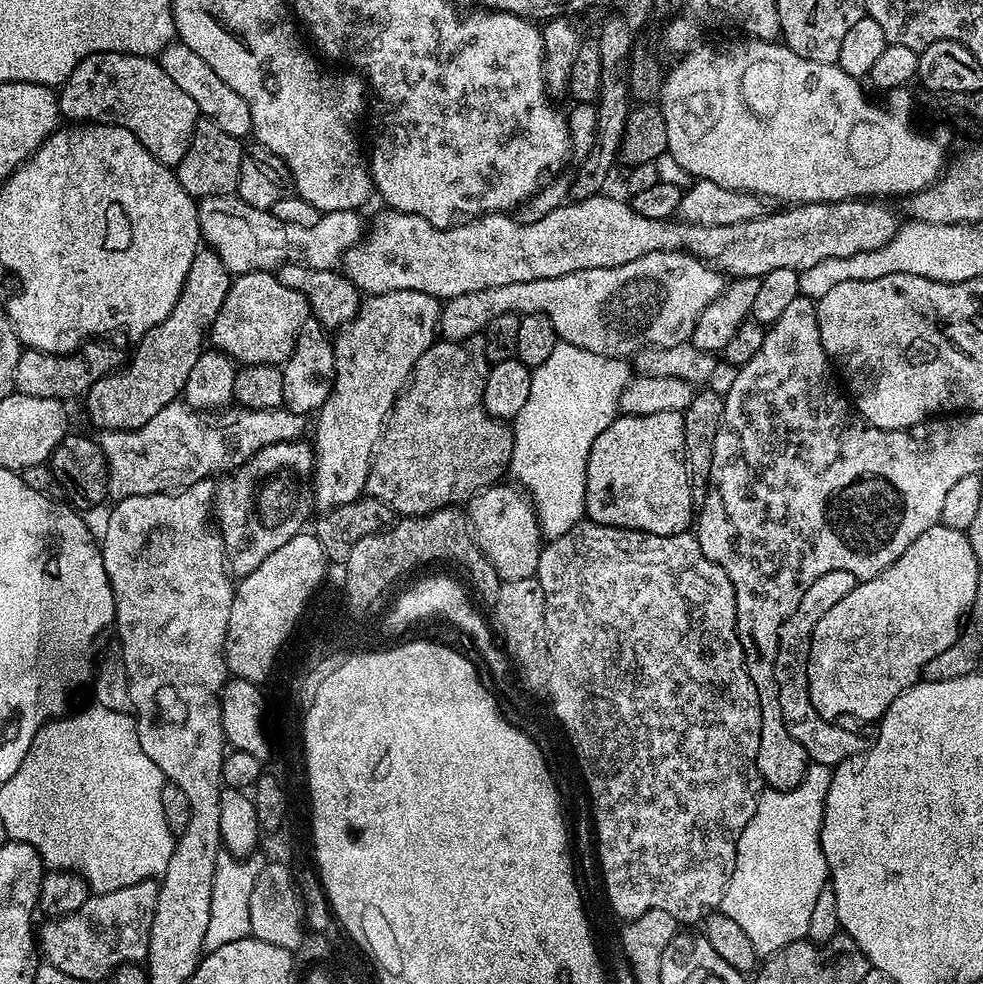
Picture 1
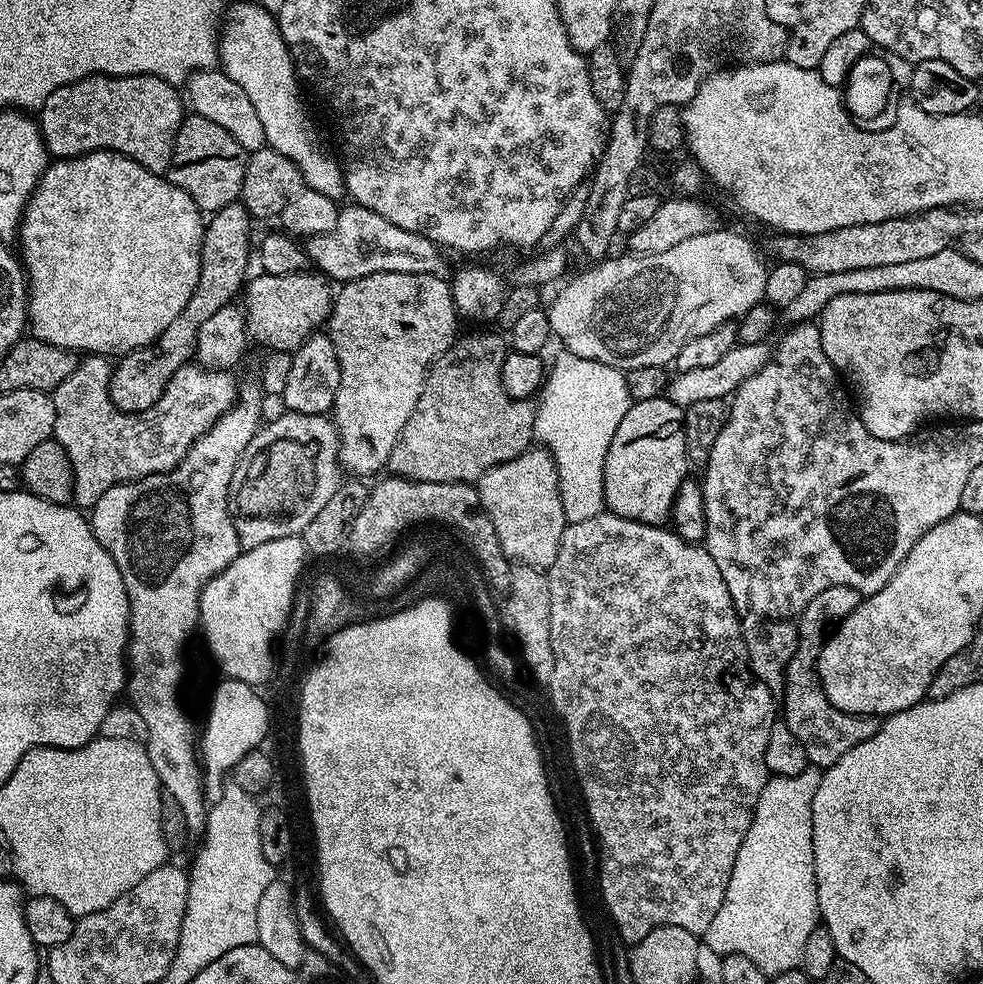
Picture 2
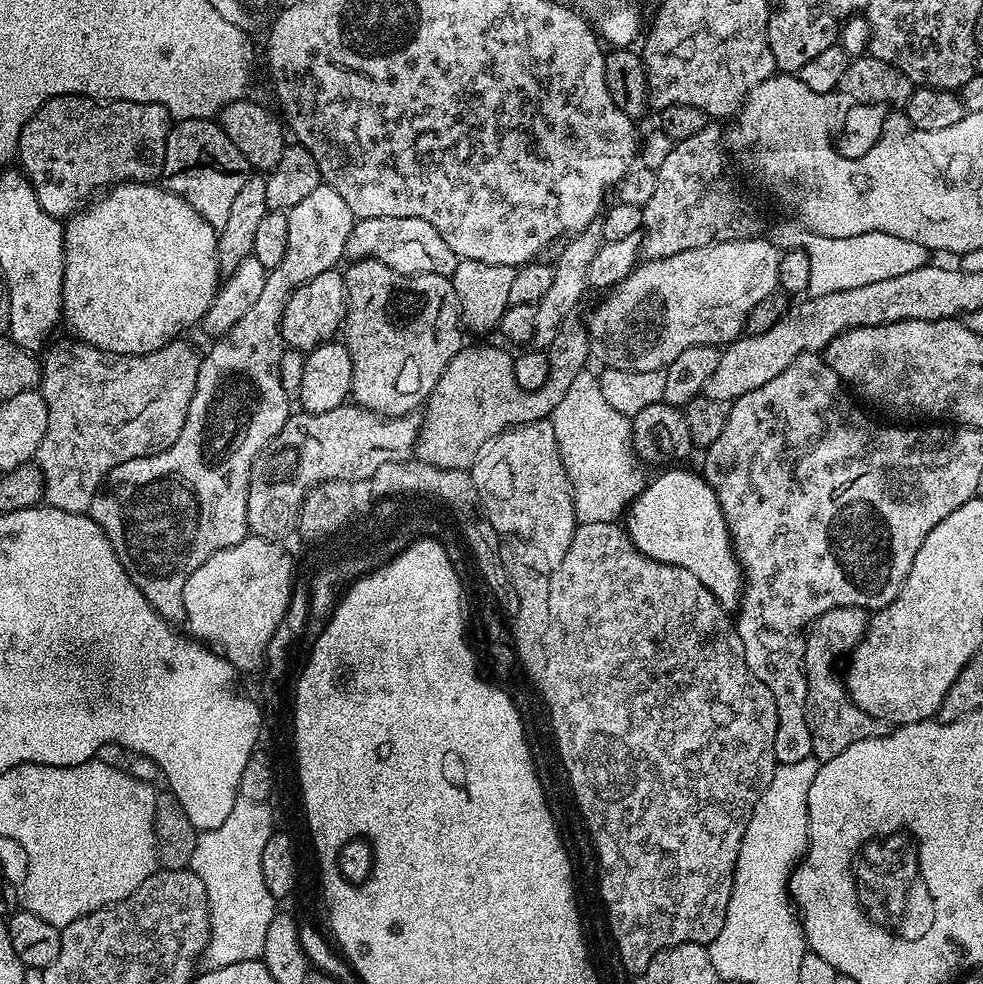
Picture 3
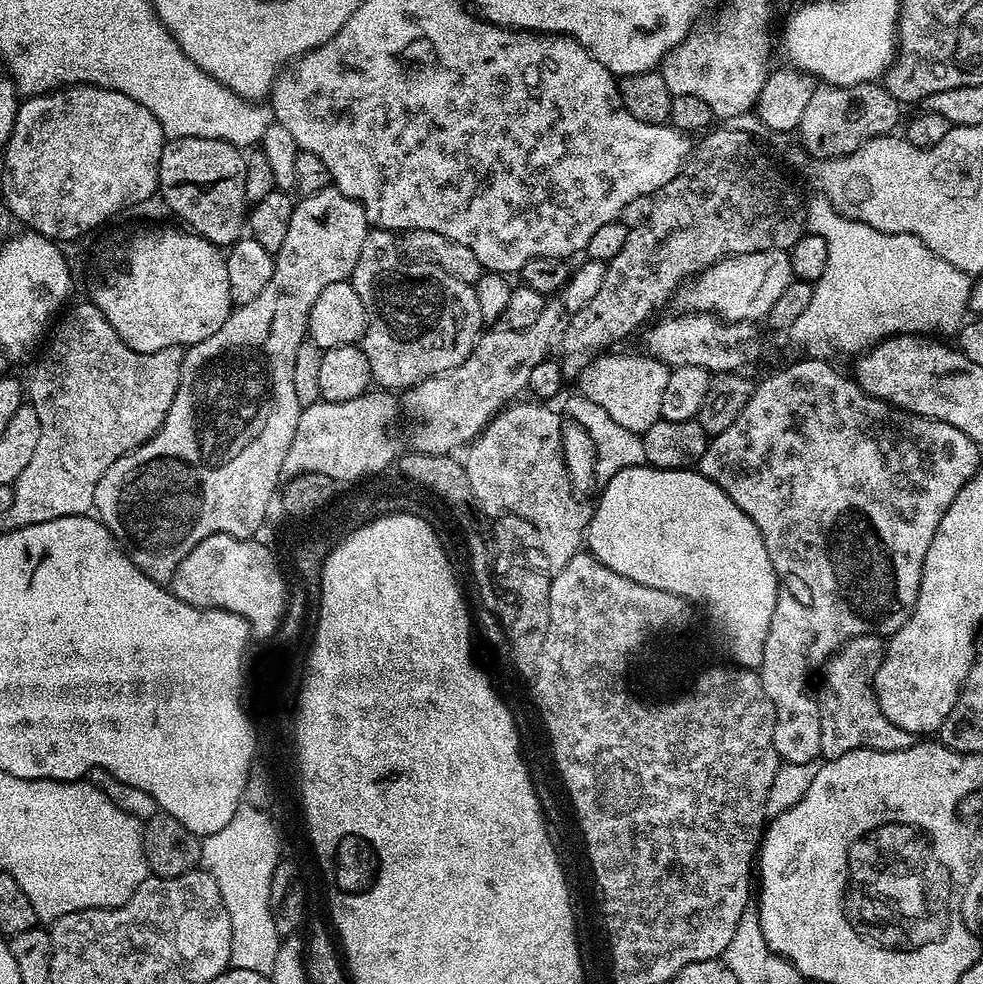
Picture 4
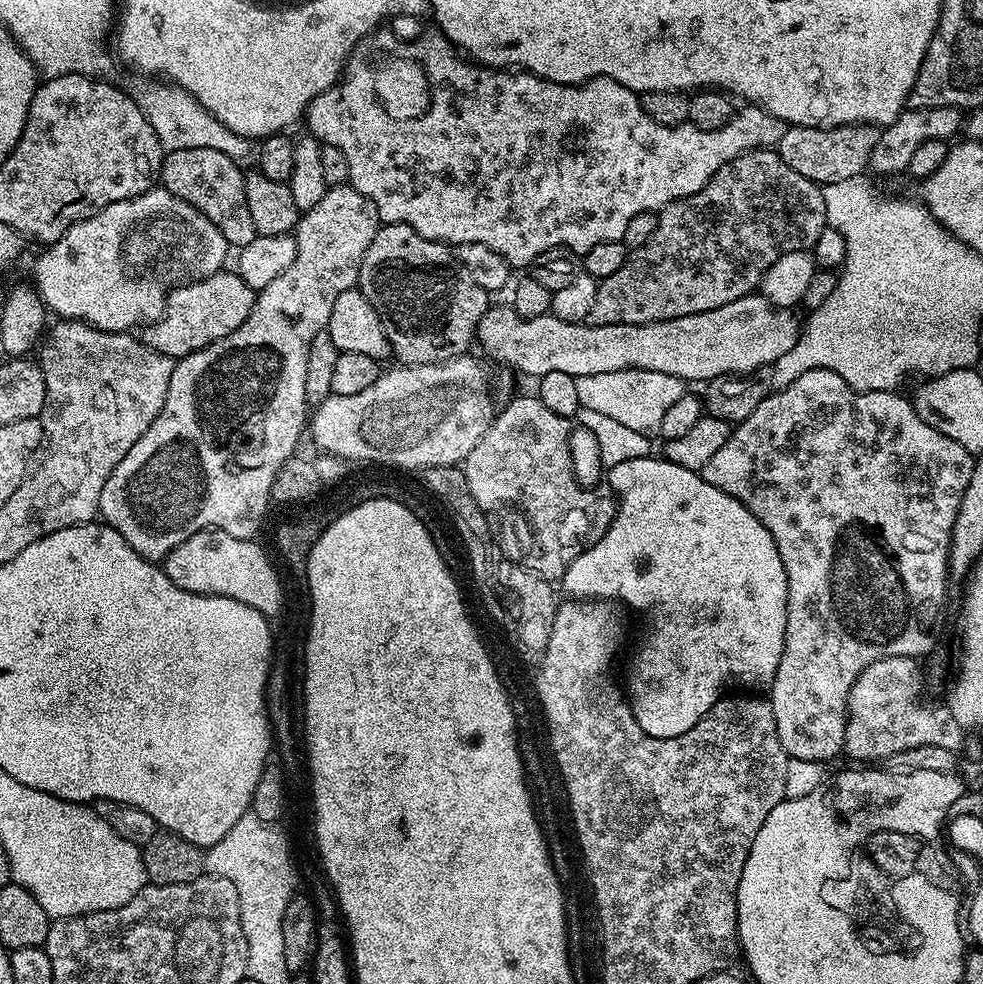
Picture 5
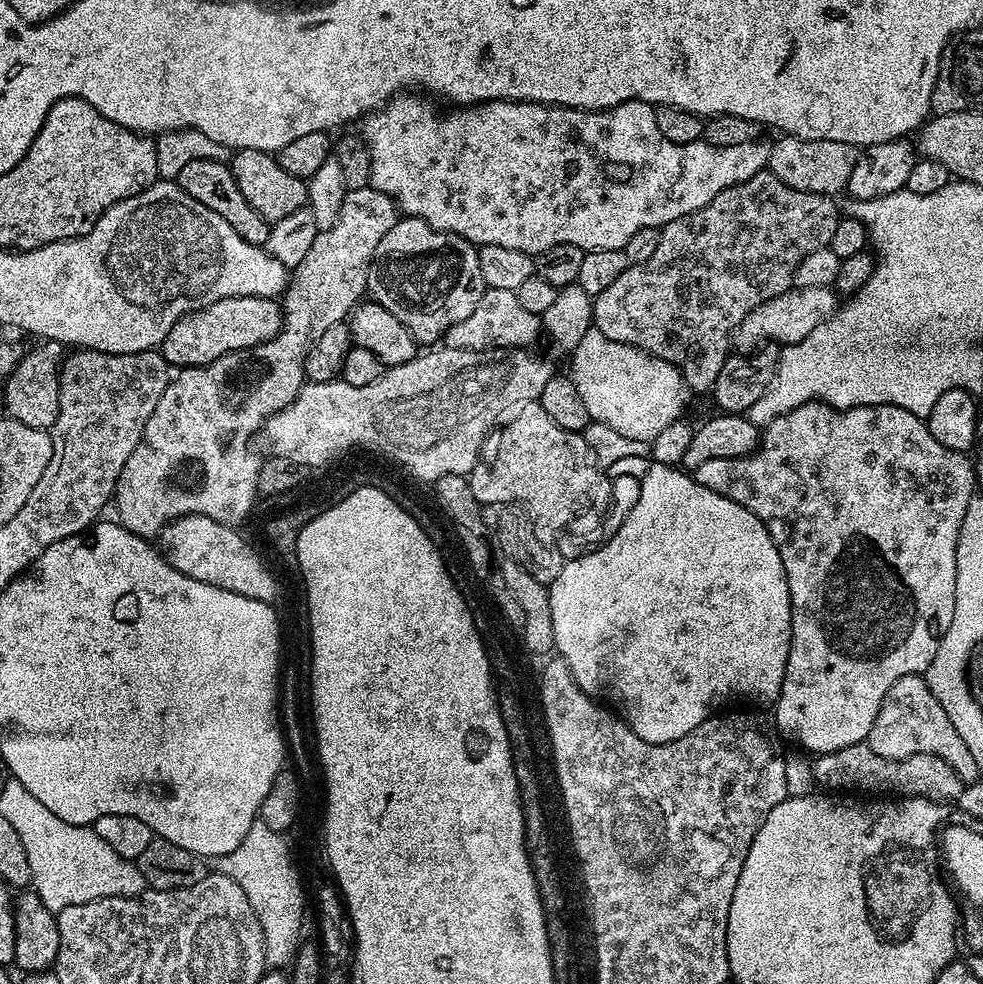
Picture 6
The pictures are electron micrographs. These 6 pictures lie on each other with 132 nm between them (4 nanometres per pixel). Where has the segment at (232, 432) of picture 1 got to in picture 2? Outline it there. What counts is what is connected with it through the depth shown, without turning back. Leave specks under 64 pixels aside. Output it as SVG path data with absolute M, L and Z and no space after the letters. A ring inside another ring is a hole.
M88 354L77 363L76 369L52 391L51 398L54 402L54 430L52 439L66 450L66 458L70 458L70 466L74 474L74 490L72 500L75 507L81 510L91 510L110 490L110 486L125 484L131 480L141 480L154 474L173 472L180 465L182 458L194 446L194 442L200 436L205 436L236 403L238 399L238 380L232 377L233 373L228 370L213 370L201 366L196 362L189 362L181 366L170 378L162 398L150 406L150 410L141 412L120 412L114 406L110 398L110 378L112 377L113 365L109 357Z

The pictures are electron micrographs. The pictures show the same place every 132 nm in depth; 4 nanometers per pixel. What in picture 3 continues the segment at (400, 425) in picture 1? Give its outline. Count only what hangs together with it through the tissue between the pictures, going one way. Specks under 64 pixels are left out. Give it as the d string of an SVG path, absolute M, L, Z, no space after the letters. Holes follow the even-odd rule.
M579 315L568 316L562 322L560 332L554 342L547 345L546 351L550 362L550 374L546 374L546 382L542 390L522 390L518 382L514 382L513 353L508 353L507 347L495 348L492 344L476 344L473 348L461 347L458 354L446 366L442 378L434 386L434 390L426 401L424 416L420 420L420 433L416 435L415 459L426 462L430 466L438 466L446 470L459 468L471 469L480 448L486 446L499 432L507 428L517 428L520 424L529 424L535 420L547 420L553 410L566 398L566 390L570 390L570 382L578 378L578 374L589 367L590 353L588 350L588 326Z

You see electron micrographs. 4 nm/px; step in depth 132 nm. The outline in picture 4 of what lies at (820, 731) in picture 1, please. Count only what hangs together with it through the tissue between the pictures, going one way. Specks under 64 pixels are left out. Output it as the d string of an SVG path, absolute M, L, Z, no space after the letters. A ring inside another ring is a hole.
M859 636L846 642L823 665L824 677L818 680L822 742L820 756L824 760L842 758L850 750L906 750L914 743L913 733L902 730L886 718L876 701L872 687L880 659L884 656L885 641L881 637Z

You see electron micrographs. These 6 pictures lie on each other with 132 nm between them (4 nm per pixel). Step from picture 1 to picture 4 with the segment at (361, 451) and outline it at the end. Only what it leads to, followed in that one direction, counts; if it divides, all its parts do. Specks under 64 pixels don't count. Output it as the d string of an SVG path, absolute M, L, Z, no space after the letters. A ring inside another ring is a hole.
M385 228L369 230L366 242L362 242L362 254L358 254L350 282L358 298L362 298L362 306L368 315L362 347L370 362L372 379L381 389L411 390L431 376L454 370L454 366L462 363L480 341L486 321L479 309L475 287L454 278L454 274L446 274L446 270L438 266L408 259L395 232L388 232Z

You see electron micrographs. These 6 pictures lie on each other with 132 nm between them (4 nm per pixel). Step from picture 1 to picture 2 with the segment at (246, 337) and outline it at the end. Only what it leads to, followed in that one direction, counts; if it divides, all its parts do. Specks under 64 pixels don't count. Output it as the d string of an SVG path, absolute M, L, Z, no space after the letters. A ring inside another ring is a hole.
M312 270L253 275L242 292L244 322L248 335L261 344L261 349L274 352L295 352L302 342L325 323L332 312L333 289L323 275ZM253 279L253 280L252 280ZM244 300L244 301L243 301Z

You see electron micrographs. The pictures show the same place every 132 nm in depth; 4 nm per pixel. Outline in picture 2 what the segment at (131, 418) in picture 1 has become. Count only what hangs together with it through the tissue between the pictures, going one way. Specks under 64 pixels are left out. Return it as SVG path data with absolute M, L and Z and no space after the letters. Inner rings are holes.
M237 202L222 206L222 210L207 217L200 247L200 277L198 286L194 286L194 294L190 294L190 302L186 302L182 314L162 330L154 343L135 348L115 361L108 389L114 406L120 412L150 410L150 406L162 398L173 374L195 357L196 339L202 322L241 295L249 275L248 255L254 252L253 245L252 248L248 245L252 240L252 216L248 212L251 212L249 205Z

